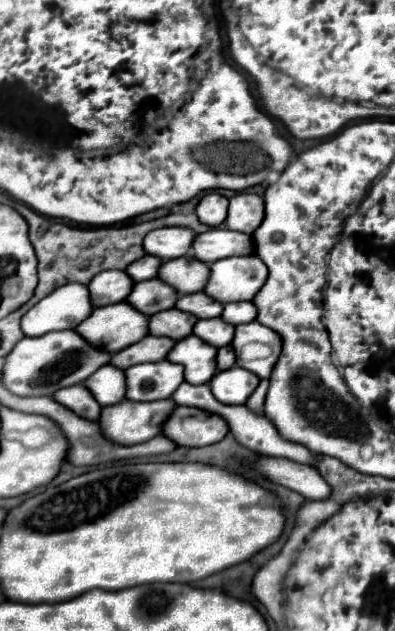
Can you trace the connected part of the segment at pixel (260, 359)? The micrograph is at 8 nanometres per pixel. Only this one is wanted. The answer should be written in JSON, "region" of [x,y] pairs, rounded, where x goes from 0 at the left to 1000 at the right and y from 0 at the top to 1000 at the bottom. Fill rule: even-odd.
{"region":[[[641,507],[630,513],[595,517],[595,536],[585,548],[595,552],[595,580],[635,586],[656,599],[681,599],[696,571],[706,571],[711,532]]]}

